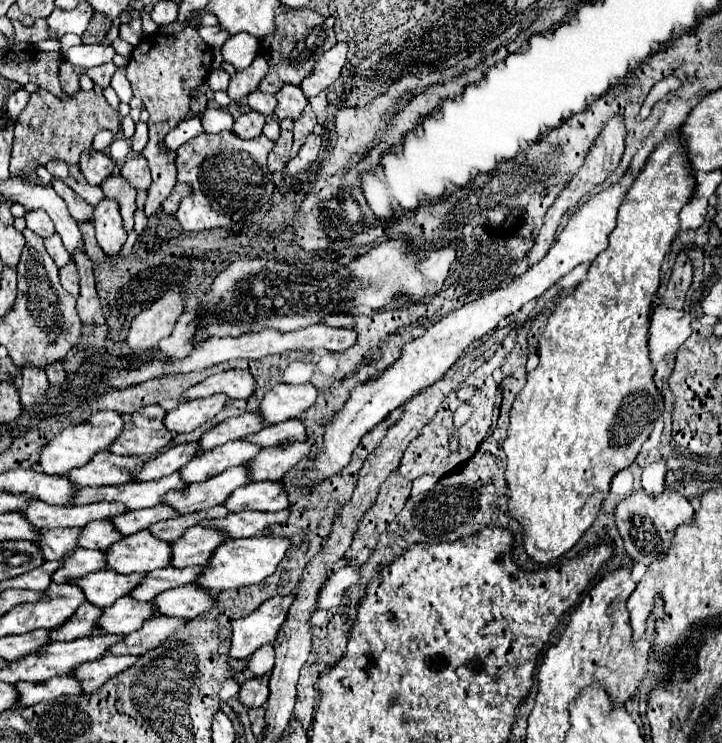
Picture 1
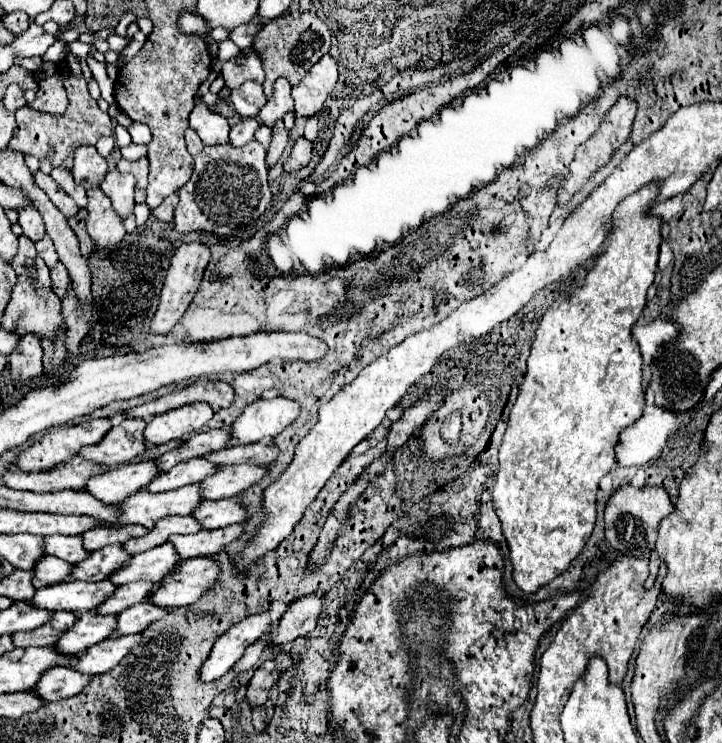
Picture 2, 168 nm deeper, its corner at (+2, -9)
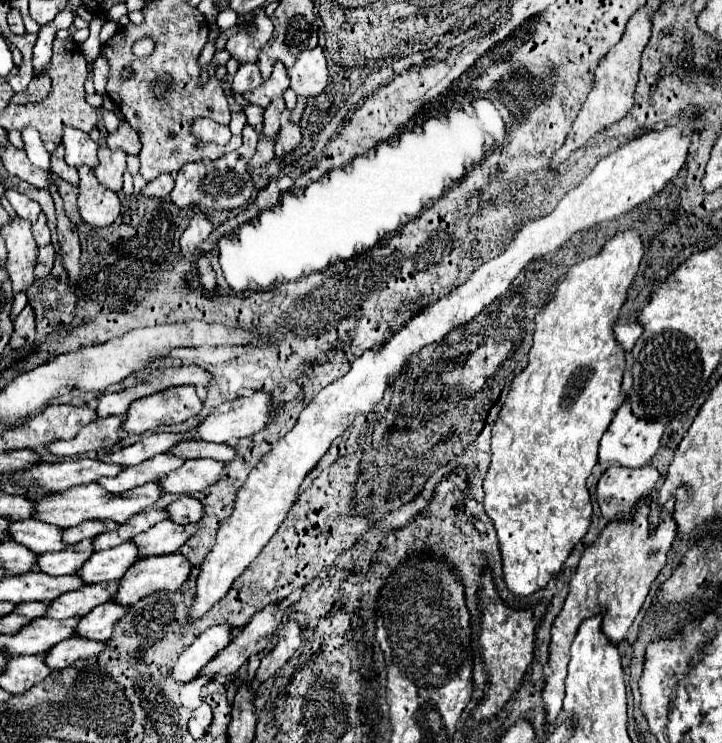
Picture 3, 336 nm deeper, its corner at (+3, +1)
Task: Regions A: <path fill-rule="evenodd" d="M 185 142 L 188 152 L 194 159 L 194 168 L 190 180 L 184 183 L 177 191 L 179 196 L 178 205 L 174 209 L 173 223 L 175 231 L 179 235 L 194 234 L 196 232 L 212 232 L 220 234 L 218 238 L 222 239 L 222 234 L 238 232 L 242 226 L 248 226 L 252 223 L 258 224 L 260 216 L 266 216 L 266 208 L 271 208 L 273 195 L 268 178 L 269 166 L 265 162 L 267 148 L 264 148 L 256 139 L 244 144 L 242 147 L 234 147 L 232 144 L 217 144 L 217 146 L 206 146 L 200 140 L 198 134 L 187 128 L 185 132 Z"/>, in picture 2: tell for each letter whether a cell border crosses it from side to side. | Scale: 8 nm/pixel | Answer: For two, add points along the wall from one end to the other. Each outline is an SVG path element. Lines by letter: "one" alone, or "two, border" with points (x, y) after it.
A: one

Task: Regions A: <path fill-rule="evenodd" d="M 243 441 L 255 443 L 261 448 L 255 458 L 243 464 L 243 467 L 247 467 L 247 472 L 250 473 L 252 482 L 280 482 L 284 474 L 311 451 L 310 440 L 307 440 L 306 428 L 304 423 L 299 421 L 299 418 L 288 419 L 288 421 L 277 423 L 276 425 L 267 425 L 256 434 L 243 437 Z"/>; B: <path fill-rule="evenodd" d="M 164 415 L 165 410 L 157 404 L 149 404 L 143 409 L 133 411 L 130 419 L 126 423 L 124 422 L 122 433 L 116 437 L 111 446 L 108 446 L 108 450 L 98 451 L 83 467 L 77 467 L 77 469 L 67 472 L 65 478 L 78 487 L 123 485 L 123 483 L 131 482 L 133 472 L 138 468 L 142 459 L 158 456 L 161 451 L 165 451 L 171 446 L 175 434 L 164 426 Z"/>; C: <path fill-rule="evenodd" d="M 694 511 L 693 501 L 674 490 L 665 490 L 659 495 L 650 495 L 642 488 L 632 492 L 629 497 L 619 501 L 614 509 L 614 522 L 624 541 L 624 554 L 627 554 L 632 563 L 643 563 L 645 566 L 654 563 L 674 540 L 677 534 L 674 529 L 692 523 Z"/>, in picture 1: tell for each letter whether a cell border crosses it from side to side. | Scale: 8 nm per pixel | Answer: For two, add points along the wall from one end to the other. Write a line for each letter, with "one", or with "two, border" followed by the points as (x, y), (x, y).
A: two, border (306, 440), (296, 440), (261, 448)
B: two, border (107, 450), (116, 454), (134, 455), (141, 459)
C: one

